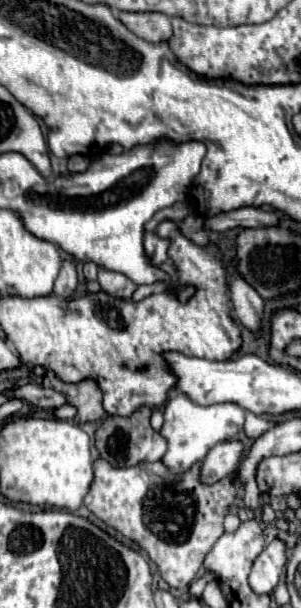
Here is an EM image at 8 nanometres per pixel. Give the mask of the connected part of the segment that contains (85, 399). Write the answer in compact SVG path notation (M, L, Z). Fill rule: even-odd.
M49 372L43 378L43 386L49 386L53 390L59 390L67 396L67 402L73 404L77 408L77 424L85 424L85 422L95 422L101 420L105 416L105 410L101 406L101 388L93 378L85 378L81 382L69 384L59 380L53 372Z

